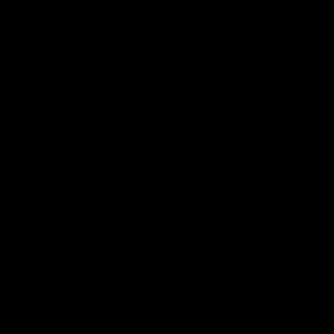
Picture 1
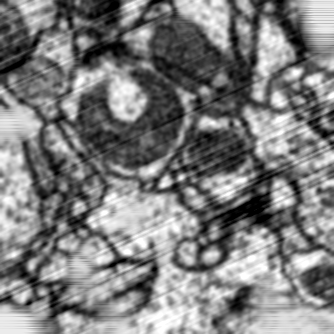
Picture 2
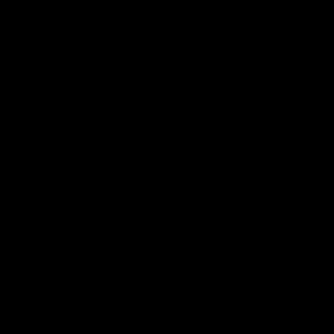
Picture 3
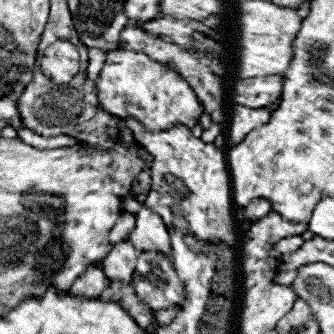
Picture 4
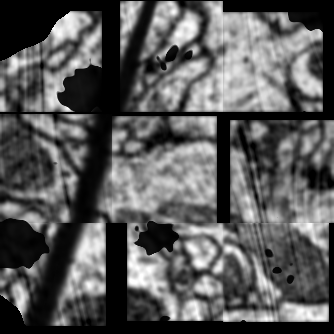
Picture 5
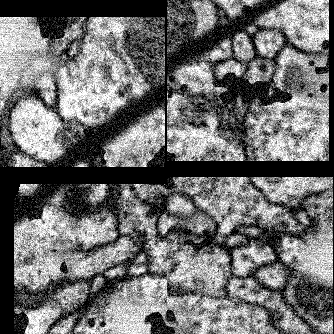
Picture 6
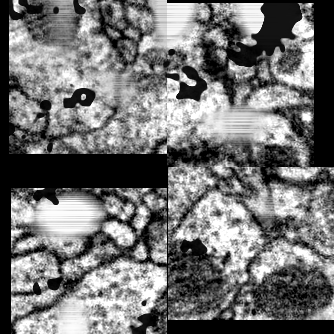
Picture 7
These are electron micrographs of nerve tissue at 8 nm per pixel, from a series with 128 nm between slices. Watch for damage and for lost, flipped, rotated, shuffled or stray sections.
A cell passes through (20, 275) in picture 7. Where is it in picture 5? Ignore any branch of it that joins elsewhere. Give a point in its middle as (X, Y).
(11, 159)

